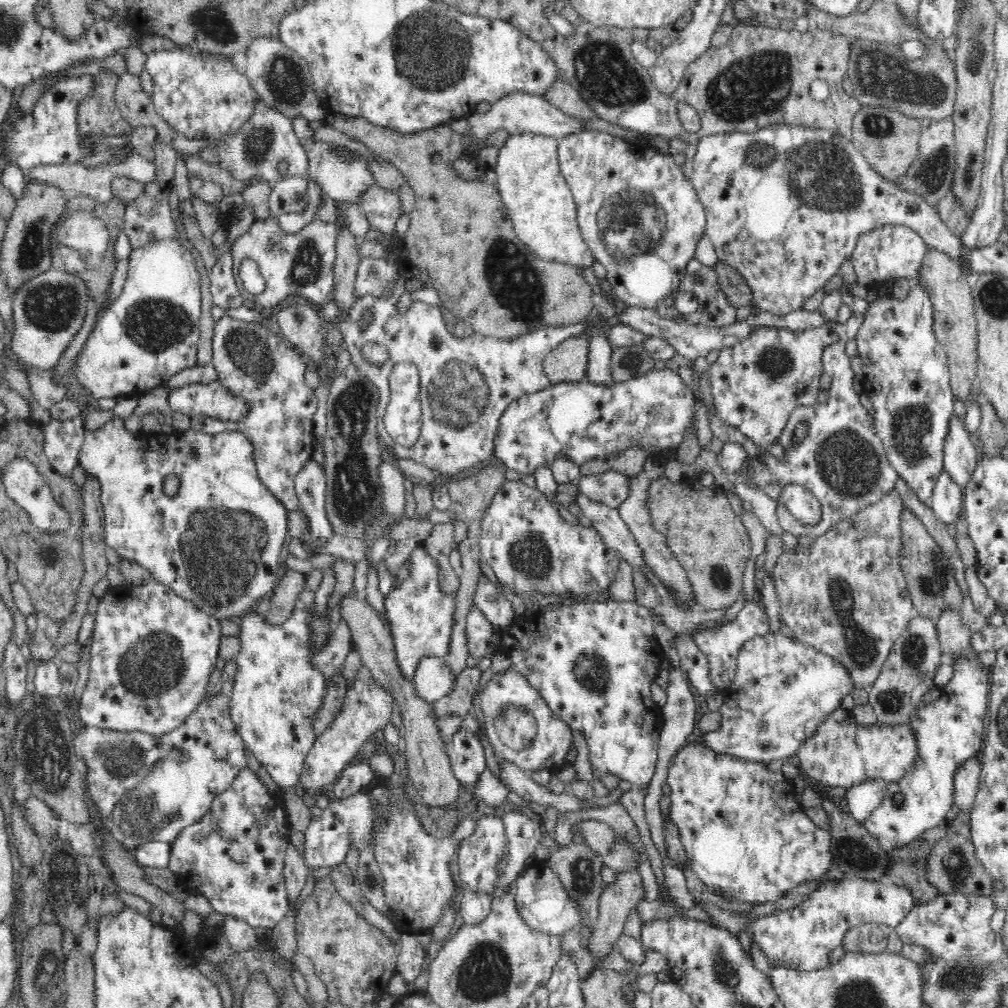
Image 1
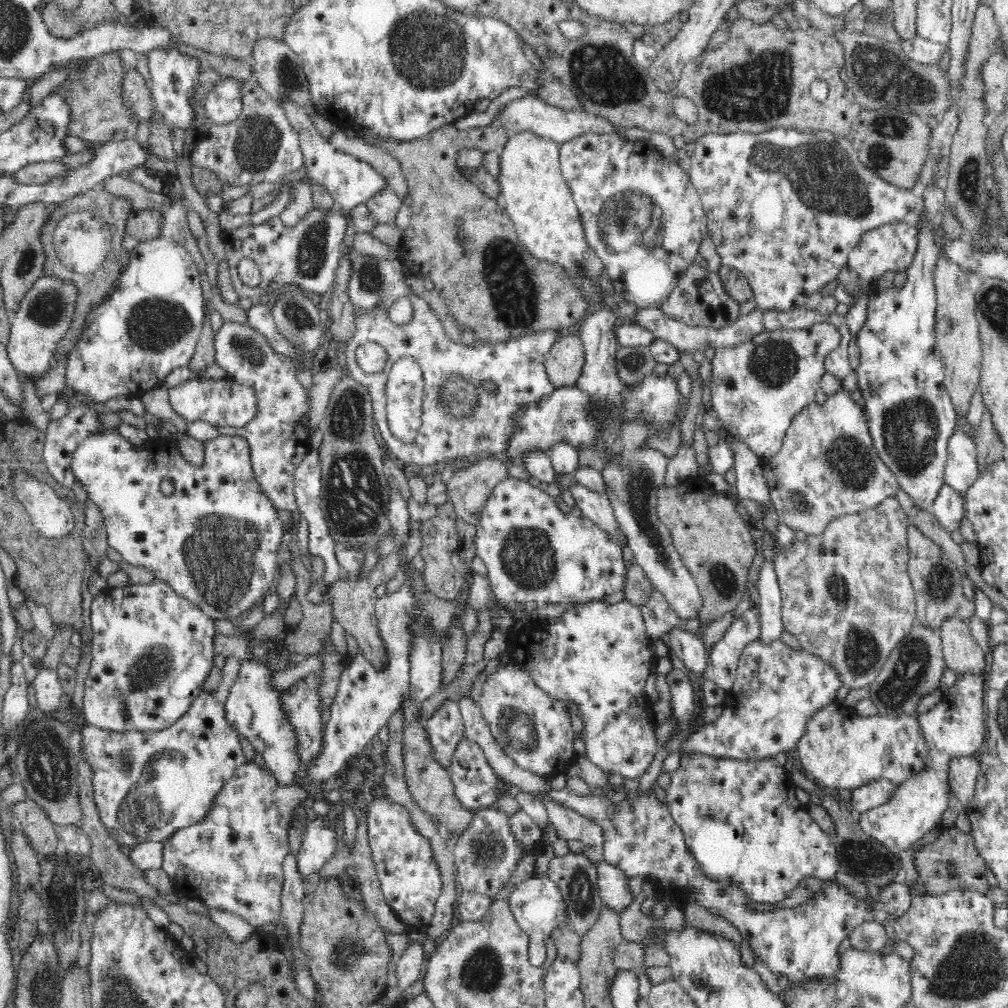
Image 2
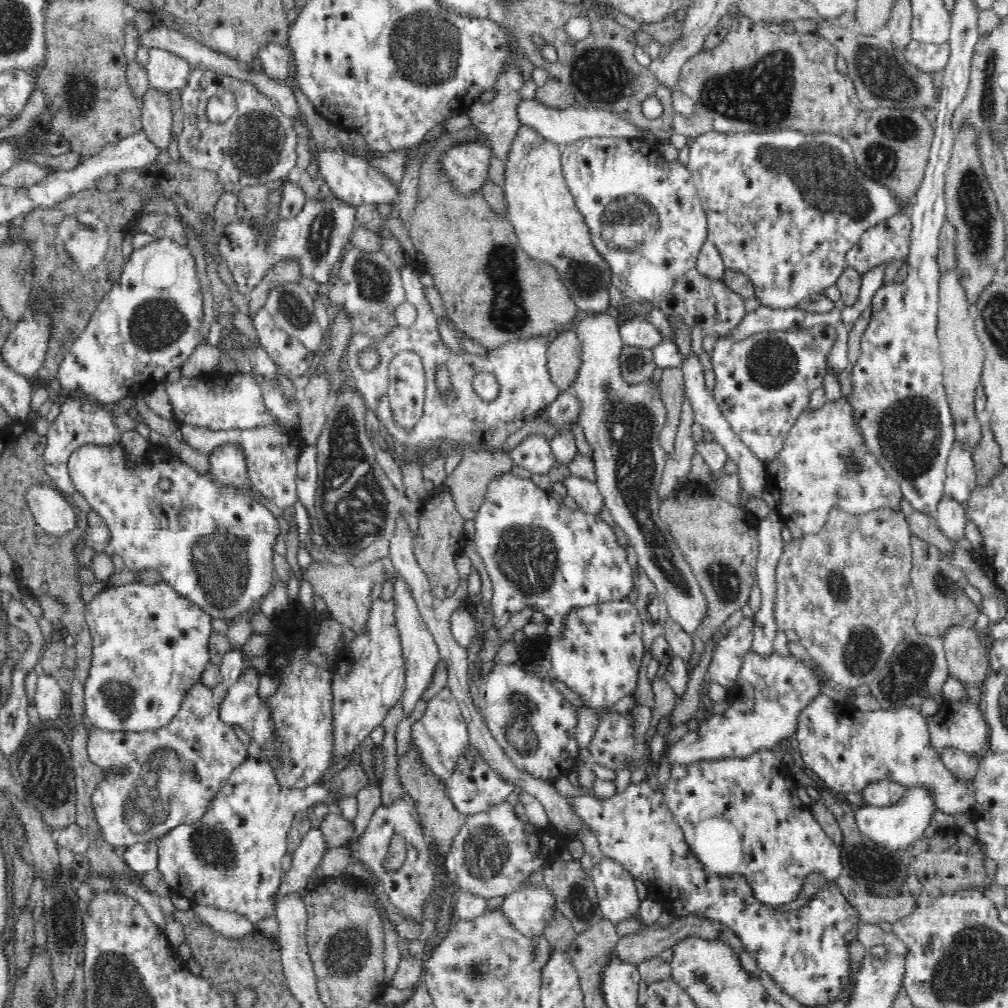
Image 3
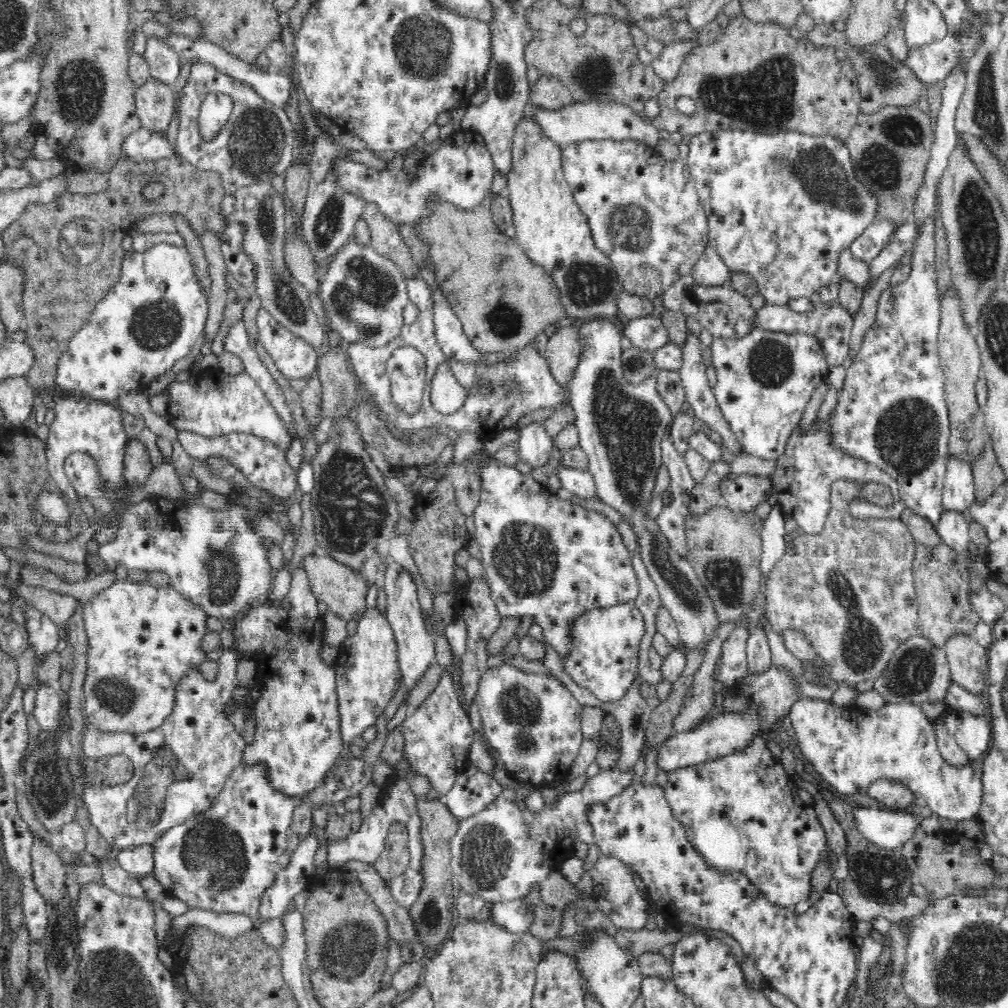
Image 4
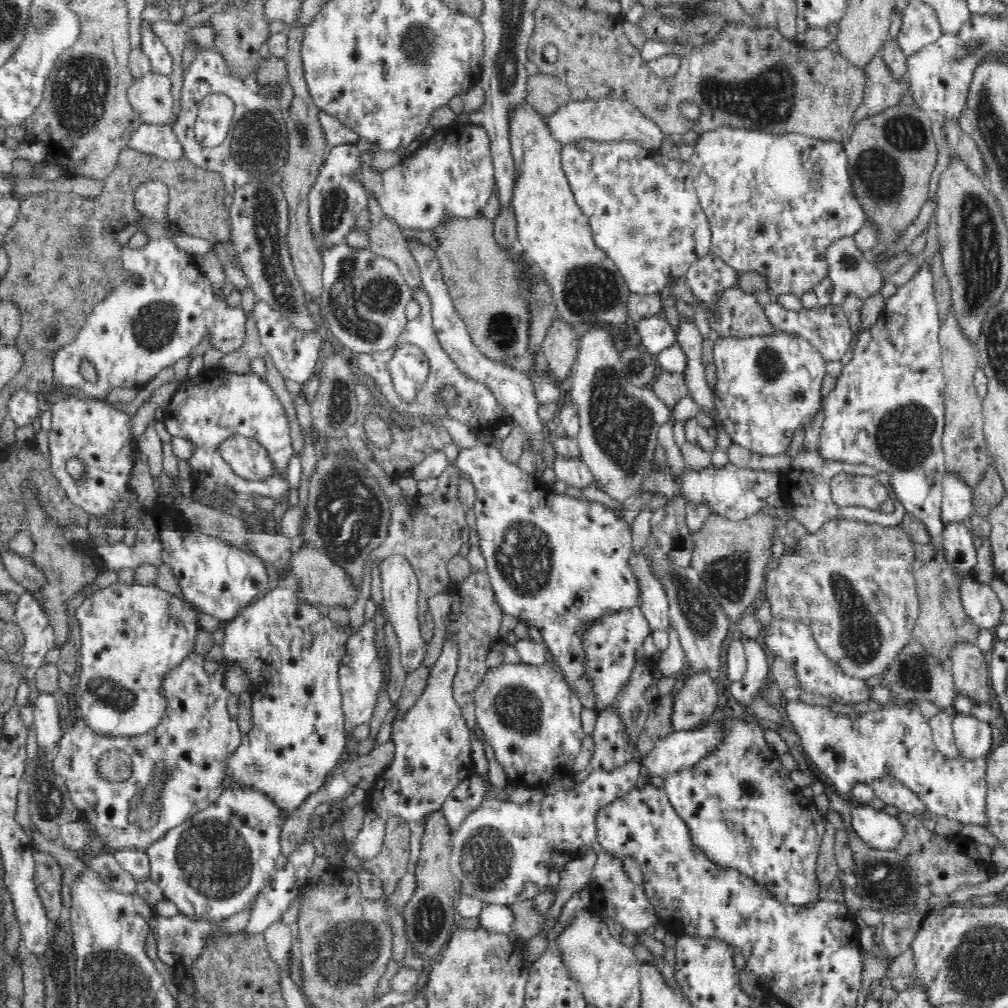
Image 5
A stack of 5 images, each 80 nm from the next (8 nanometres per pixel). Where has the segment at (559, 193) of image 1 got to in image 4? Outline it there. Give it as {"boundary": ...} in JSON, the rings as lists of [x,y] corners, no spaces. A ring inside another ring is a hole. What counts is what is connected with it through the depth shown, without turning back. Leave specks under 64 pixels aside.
{"boundary":[[[522,116],[520,121],[516,123],[516,128],[513,136],[512,143],[512,171],[508,176],[508,185],[505,190],[505,195],[510,199],[510,204],[513,212],[513,223],[515,226],[515,242],[520,246],[522,252],[527,255],[527,257],[538,266],[541,266],[545,270],[545,273],[549,276],[551,280],[551,285],[559,294],[559,303],[561,304],[562,310],[564,310],[564,315],[566,315],[566,322],[574,325],[578,325],[583,322],[600,320],[609,320],[610,318],[617,318],[619,316],[618,310],[618,298],[620,294],[625,292],[623,282],[618,278],[618,273],[614,265],[612,265],[612,260],[610,257],[606,256],[602,250],[596,247],[593,236],[591,235],[591,228],[588,224],[588,219],[585,214],[580,210],[578,203],[576,203],[574,195],[572,194],[572,189],[565,180],[565,175],[563,174],[563,166],[561,165],[561,150],[558,144],[552,142],[552,139],[544,133],[542,127],[538,126],[531,116]]]}

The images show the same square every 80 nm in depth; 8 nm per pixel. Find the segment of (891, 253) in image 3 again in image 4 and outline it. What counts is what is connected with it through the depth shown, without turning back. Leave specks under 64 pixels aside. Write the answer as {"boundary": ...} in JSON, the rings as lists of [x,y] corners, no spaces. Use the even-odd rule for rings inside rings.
{"boundary":[[[885,219],[872,221],[850,244],[854,257],[869,262],[887,246],[896,226]]]}

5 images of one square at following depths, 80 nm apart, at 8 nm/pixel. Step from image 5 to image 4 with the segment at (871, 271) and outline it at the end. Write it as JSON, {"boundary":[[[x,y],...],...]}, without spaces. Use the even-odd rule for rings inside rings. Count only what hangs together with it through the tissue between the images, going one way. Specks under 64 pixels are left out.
{"boundary":[[[850,246],[842,247],[836,255],[837,269],[835,278],[853,284],[862,292],[869,290],[874,284],[874,277],[868,271],[869,263],[854,257]]]}

